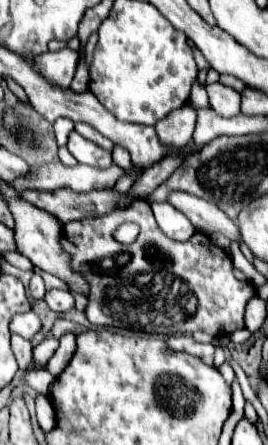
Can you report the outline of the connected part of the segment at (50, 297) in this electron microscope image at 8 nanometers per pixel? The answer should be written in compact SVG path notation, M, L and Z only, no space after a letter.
M51 289L51 291L47 291L45 303L47 303L53 311L57 311L57 313L65 313L65 311L69 311L69 309L75 307L73 295L71 295L69 291L61 291L61 289Z

